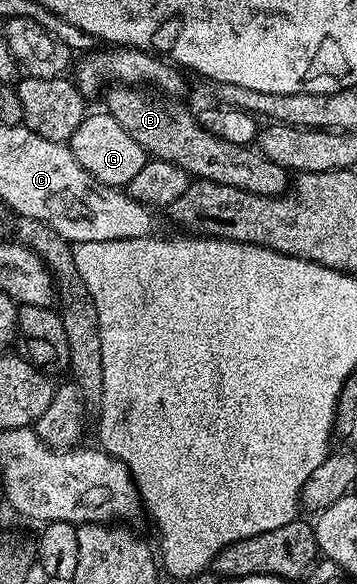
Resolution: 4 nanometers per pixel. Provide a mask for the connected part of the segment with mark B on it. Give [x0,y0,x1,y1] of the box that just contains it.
[103,86,290,196]

